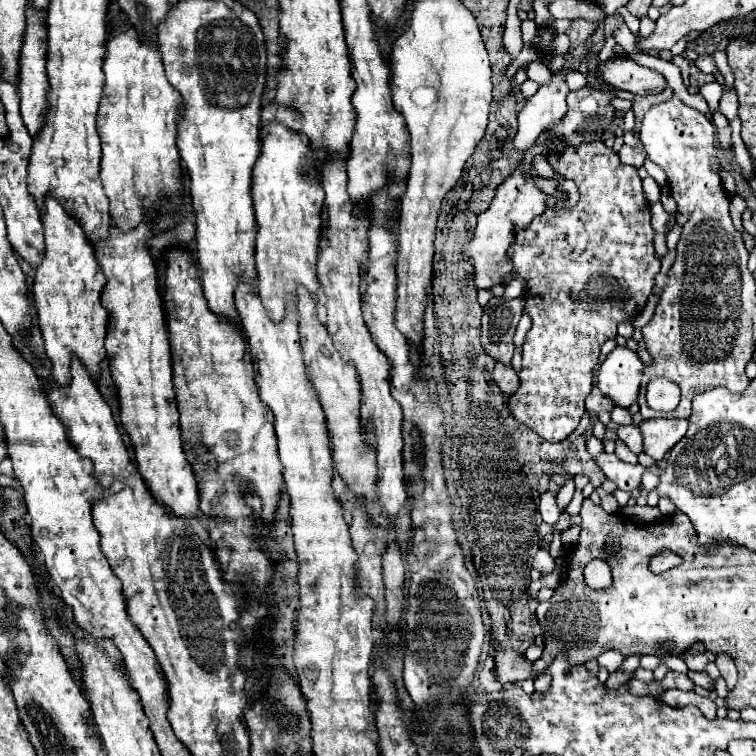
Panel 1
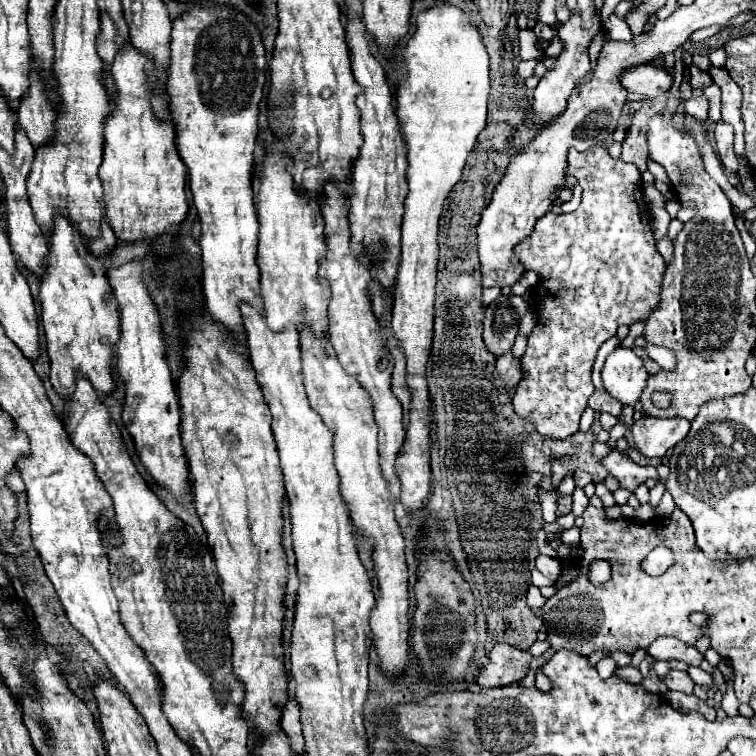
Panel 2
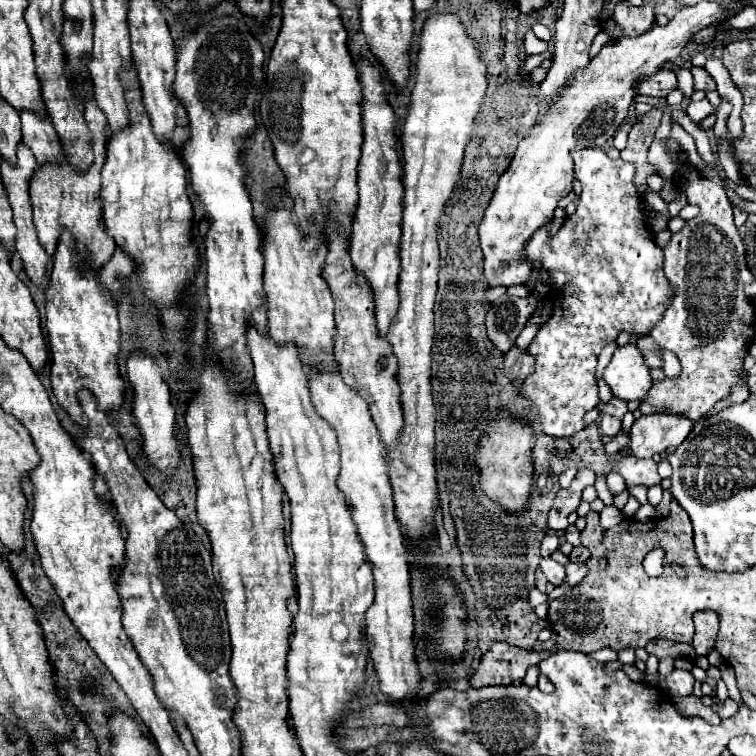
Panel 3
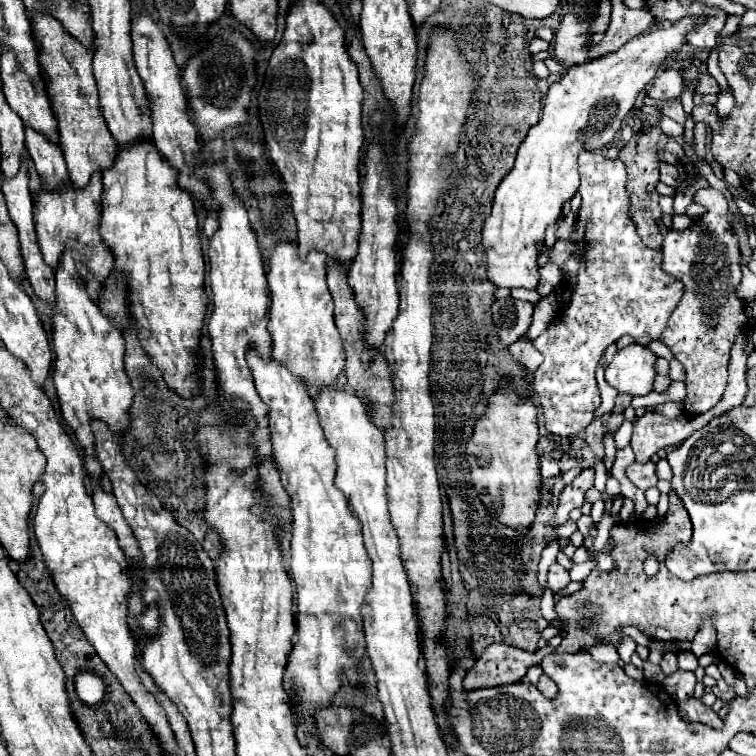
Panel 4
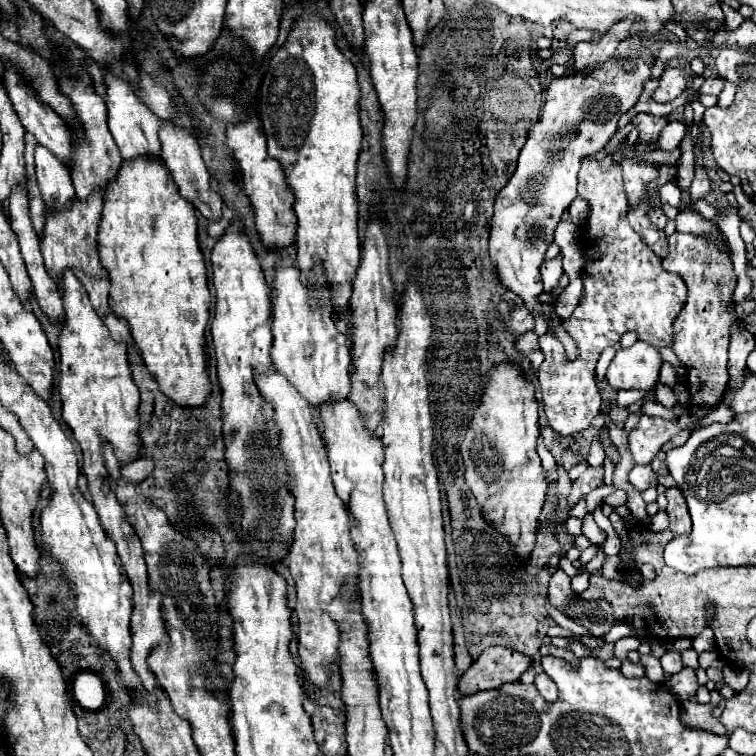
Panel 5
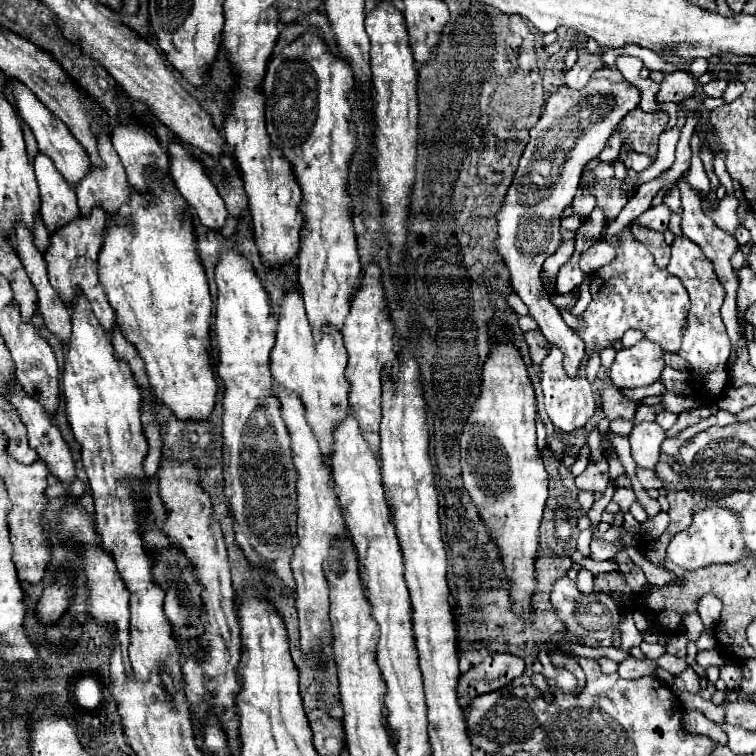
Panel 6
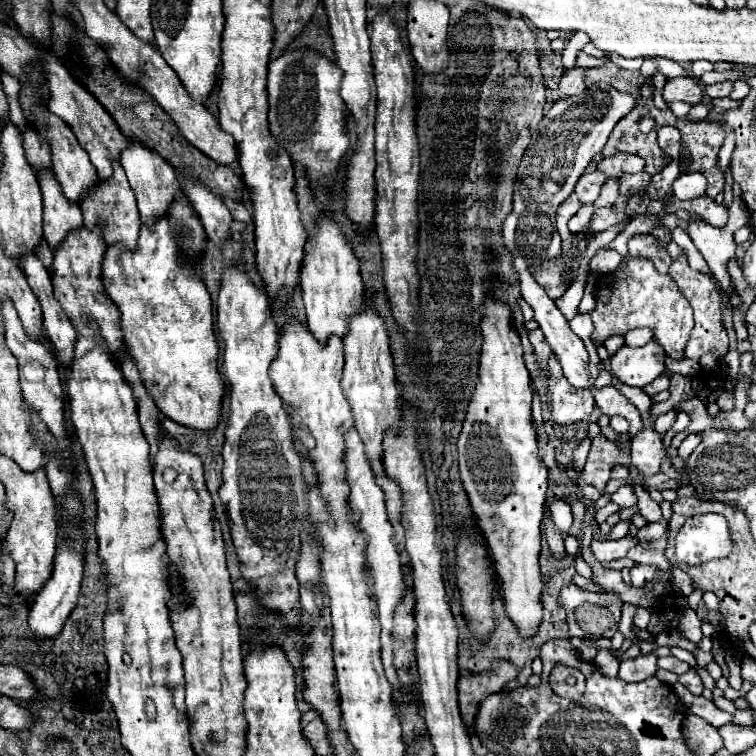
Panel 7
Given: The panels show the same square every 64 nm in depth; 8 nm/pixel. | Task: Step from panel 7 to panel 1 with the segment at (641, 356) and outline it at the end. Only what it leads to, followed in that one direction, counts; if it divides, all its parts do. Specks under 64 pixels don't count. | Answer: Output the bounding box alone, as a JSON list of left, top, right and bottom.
[598,346,642,408]

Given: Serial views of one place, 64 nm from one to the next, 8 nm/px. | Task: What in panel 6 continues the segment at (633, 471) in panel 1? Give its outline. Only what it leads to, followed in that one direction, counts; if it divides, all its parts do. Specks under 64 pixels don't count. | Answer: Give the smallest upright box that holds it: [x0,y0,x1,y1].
[636,468,662,490]

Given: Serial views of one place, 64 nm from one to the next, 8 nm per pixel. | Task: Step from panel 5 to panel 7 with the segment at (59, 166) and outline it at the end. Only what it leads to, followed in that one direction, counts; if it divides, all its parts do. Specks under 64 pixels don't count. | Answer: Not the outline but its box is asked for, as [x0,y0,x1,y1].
[36,168,82,248]

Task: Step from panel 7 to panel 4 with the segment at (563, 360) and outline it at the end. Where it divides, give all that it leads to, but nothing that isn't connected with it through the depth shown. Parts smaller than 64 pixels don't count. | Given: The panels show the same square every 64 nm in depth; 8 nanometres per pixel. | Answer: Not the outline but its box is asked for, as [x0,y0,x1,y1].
[482,18,704,290]

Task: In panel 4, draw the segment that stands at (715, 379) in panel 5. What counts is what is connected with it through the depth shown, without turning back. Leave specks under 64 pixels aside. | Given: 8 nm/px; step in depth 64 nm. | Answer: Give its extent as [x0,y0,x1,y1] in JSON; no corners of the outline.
[660,186,750,416]

